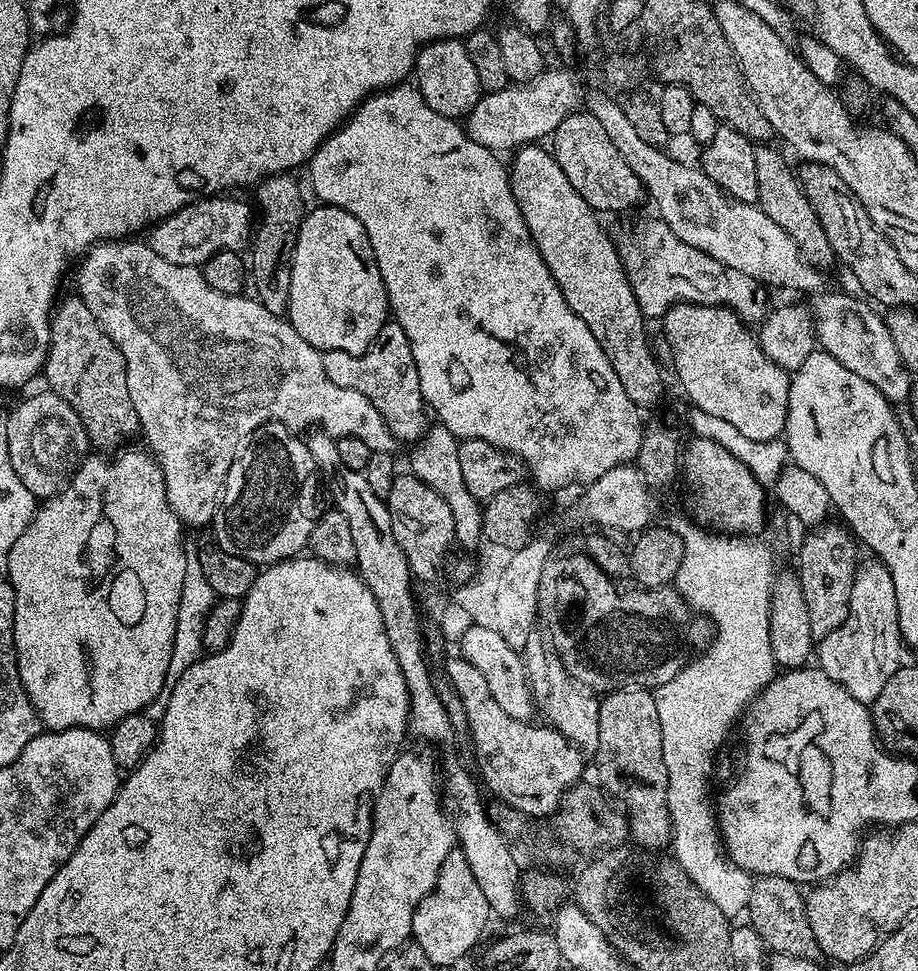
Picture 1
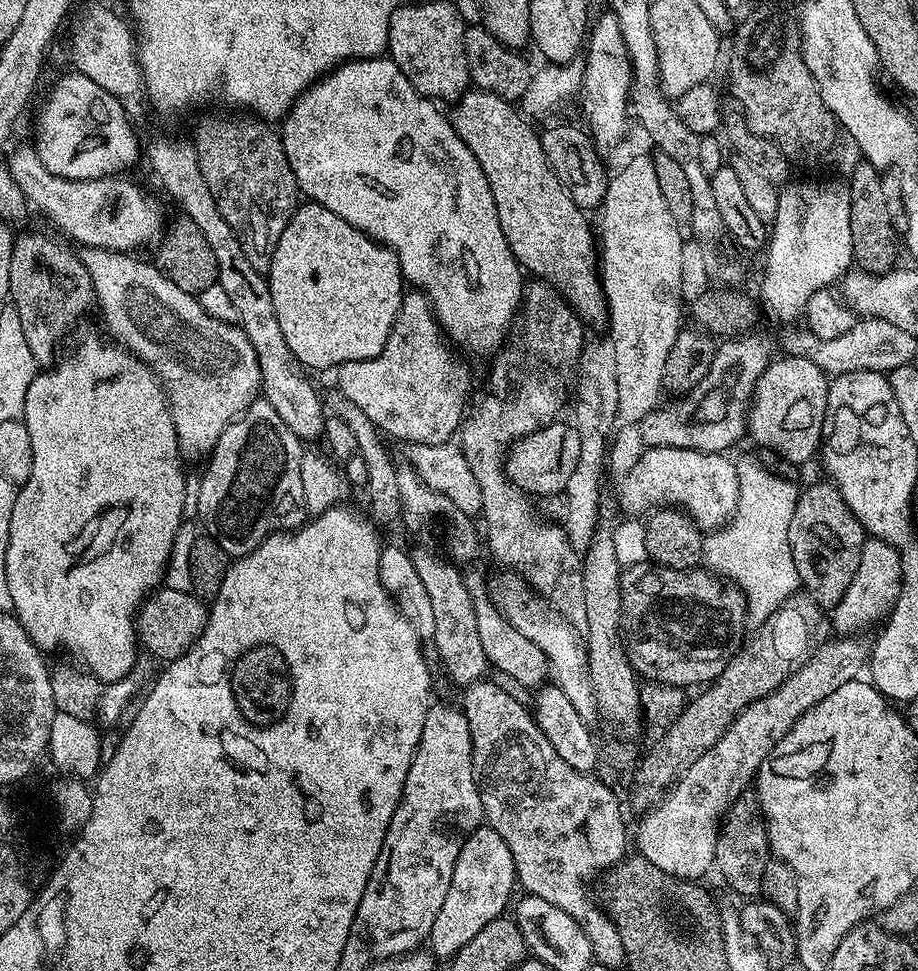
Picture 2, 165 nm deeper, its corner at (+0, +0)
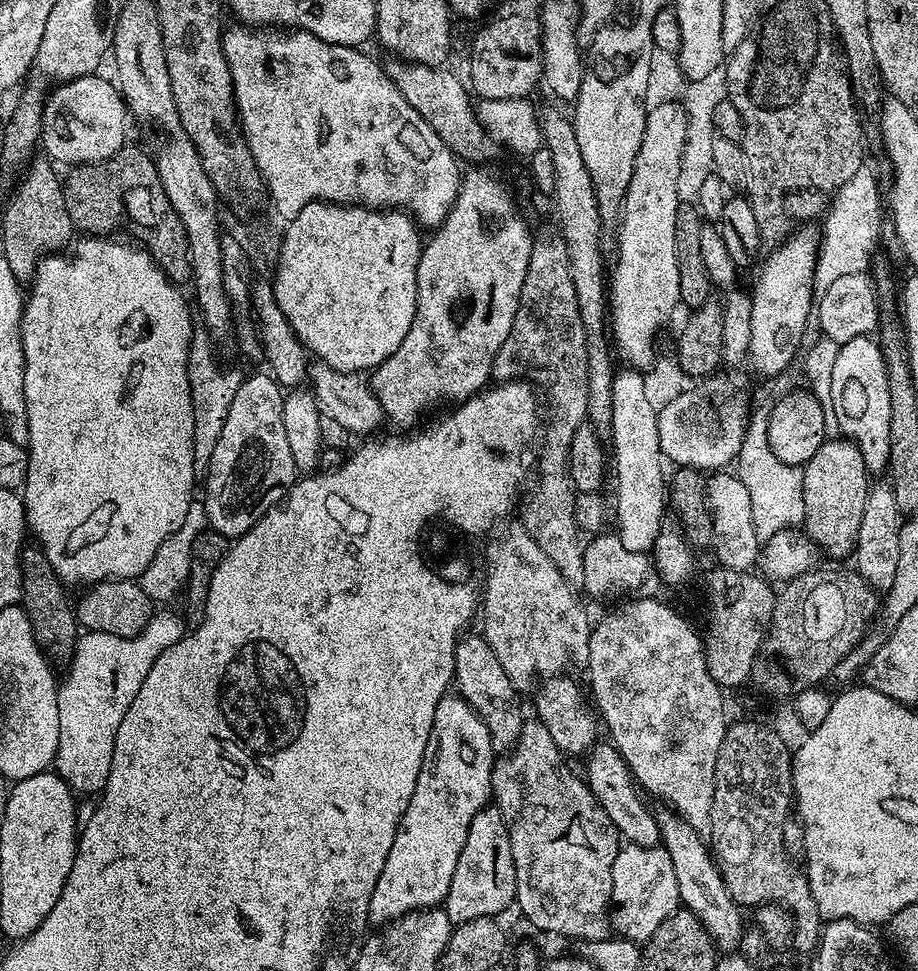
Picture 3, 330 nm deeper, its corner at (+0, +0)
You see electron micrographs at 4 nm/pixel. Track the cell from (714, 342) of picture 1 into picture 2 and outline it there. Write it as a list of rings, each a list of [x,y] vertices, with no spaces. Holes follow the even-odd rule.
[[[806,358],[773,359],[756,384],[748,409],[747,431],[764,448],[777,452],[781,461],[793,466],[817,455],[824,435],[829,377]]]

